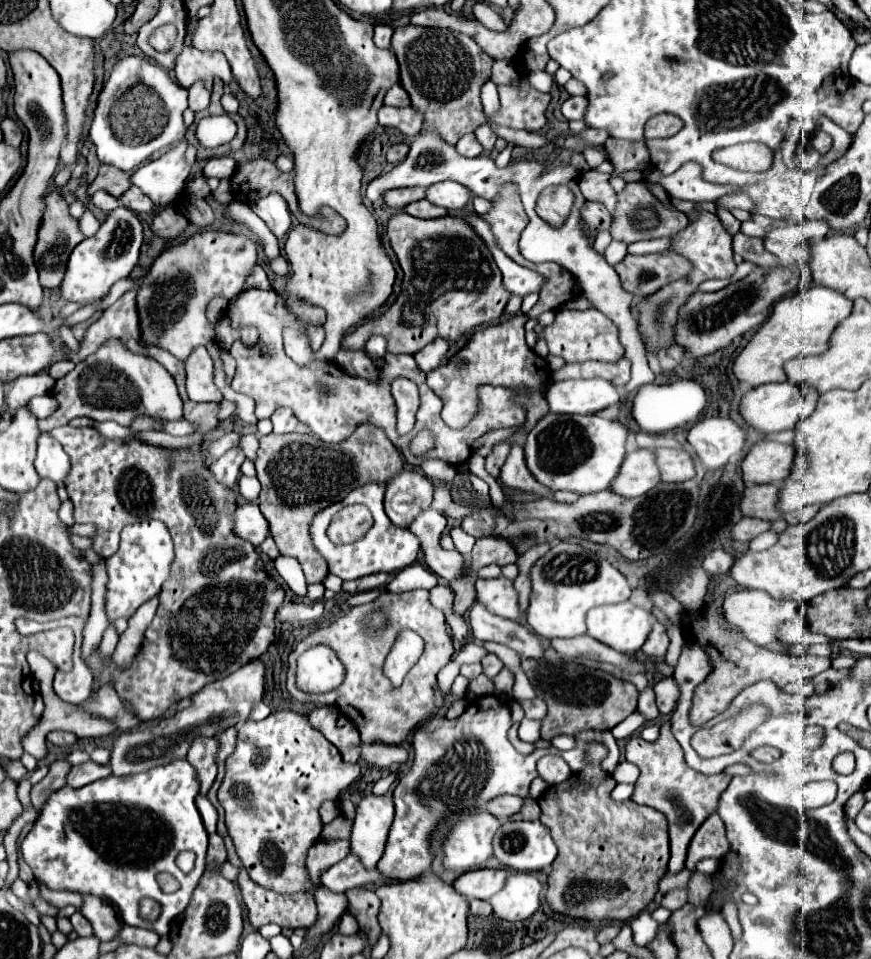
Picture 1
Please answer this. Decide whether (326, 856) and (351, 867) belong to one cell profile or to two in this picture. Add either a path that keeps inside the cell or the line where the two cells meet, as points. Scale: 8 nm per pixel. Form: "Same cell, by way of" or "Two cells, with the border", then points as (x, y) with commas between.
Two cells, with the border (321, 886), (321, 881), (319, 880), (320, 873), (351, 854)

